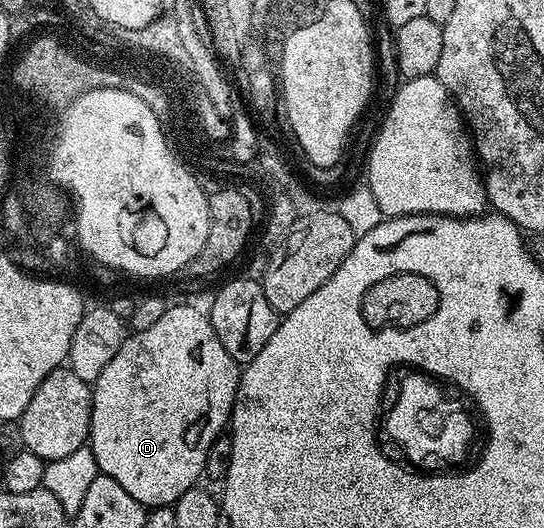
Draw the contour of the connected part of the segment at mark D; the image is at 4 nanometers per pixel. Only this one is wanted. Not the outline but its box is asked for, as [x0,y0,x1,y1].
[87,306,242,509]

